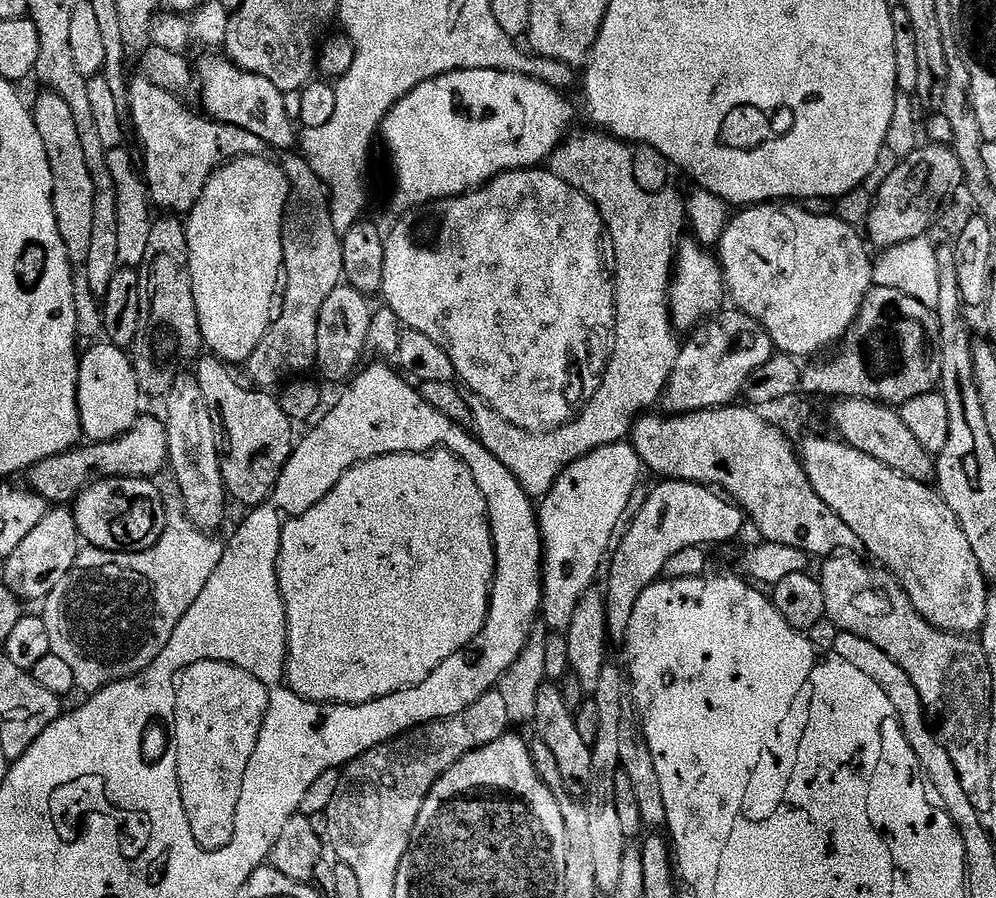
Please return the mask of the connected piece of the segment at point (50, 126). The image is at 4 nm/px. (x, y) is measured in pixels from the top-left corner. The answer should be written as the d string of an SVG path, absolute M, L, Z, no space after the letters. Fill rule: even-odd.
M44 90L37 98L36 105L31 105L30 111L32 120L38 126L38 134L42 138L42 146L52 171L52 201L54 218L58 222L58 234L62 234L68 259L73 265L82 266L86 262L93 233L95 184L86 168L74 117L68 103L51 90Z

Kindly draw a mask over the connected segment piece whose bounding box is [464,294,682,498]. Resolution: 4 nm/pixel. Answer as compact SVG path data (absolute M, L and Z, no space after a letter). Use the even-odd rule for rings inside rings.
M632 294L616 298L616 341L608 357L608 367L599 377L600 385L584 409L577 411L568 423L549 432L527 432L506 422L478 394L465 391L466 406L472 415L471 431L476 439L518 478L522 490L533 498L543 498L554 482L578 458L602 446L618 444L629 439L633 424L641 414L661 403L668 379L682 344L676 335L672 318L666 318L670 308L630 306Z

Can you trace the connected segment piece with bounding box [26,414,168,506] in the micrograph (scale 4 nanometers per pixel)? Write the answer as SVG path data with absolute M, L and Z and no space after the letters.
M141 415L136 425L124 436L116 440L88 442L83 446L68 449L62 454L42 458L26 470L27 487L38 493L52 506L68 506L81 492L100 480L109 480L115 476L138 476L156 478L160 471L165 471L168 464L168 430L163 419L156 416Z

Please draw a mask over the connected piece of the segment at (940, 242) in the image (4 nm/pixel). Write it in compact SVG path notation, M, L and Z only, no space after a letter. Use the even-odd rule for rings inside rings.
M961 185L955 191L957 204L948 208L946 216L941 223L936 224L926 237L912 239L910 242L899 244L896 247L885 249L873 263L873 285L875 287L902 290L918 302L931 309L937 309L941 298L940 271L938 270L937 250L938 247L947 245L960 236L966 230L976 213L974 198L970 195L967 185Z

